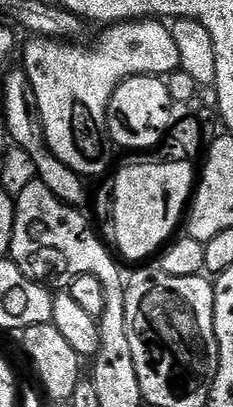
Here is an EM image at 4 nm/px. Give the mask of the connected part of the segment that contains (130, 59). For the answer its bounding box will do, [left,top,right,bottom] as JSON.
[22,20,180,179]

